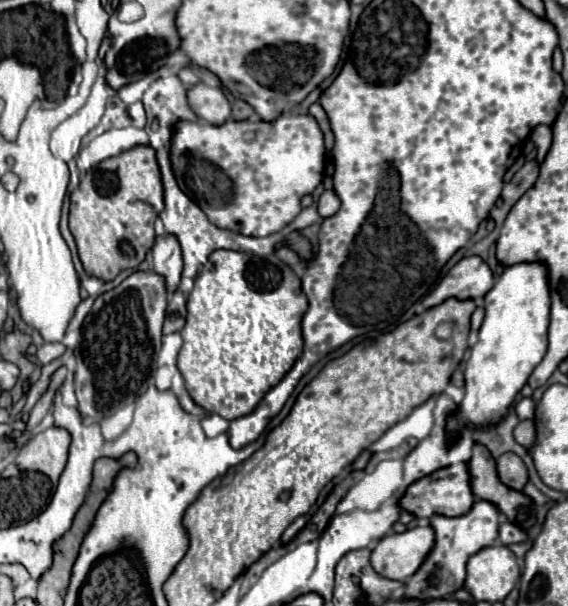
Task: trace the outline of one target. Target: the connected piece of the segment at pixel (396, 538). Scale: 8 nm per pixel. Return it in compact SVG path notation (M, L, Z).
M418 525L404 533L382 537L370 561L380 575L404 581L420 569L430 549L434 549L434 529L430 525Z

